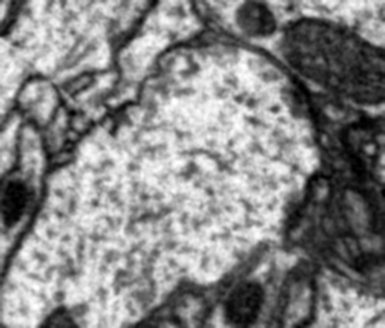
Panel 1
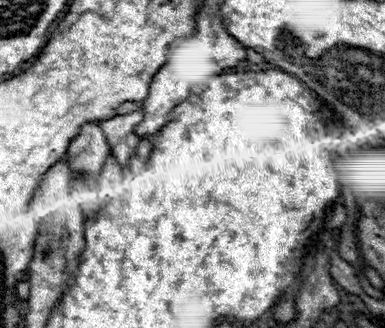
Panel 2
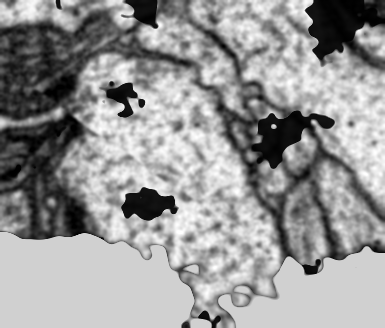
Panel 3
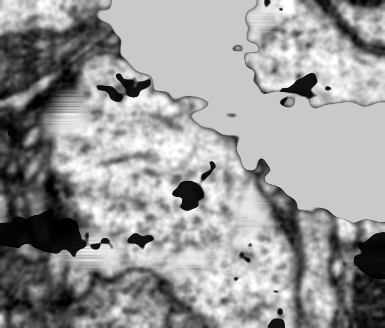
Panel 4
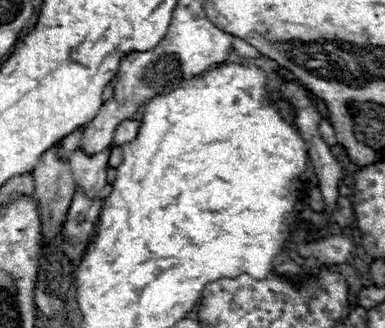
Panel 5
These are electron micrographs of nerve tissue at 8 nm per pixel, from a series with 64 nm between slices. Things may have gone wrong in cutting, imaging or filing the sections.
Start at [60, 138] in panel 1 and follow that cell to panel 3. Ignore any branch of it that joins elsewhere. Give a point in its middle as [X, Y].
[273, 180]

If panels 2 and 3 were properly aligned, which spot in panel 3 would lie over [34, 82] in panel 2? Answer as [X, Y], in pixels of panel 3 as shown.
[350, 69]

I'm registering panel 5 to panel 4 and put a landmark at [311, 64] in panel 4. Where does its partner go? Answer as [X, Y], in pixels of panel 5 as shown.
[43, 89]

